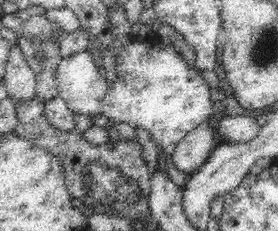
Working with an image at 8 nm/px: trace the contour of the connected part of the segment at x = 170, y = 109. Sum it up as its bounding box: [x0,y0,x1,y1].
[56,35,215,156]

